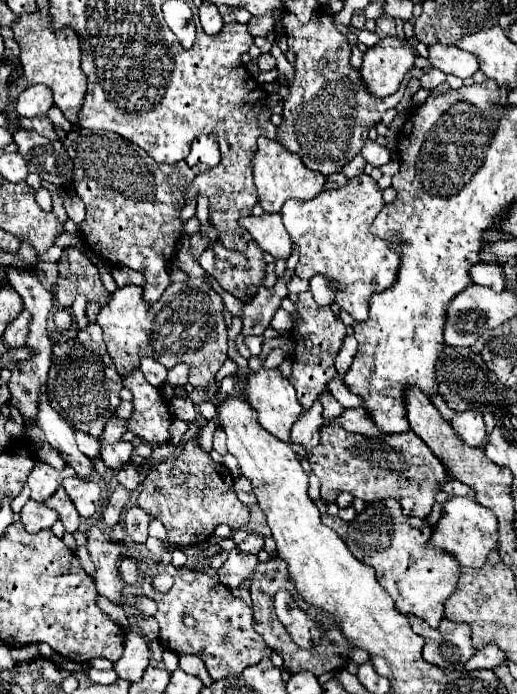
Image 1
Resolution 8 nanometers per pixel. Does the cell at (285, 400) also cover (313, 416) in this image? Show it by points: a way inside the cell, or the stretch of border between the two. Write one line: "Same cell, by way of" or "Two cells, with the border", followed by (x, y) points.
Two cells, with the border (305, 411), (292, 426), (290, 438), (293, 443), (298, 443), (300, 446), (305, 447), (305, 451), (308, 454)

